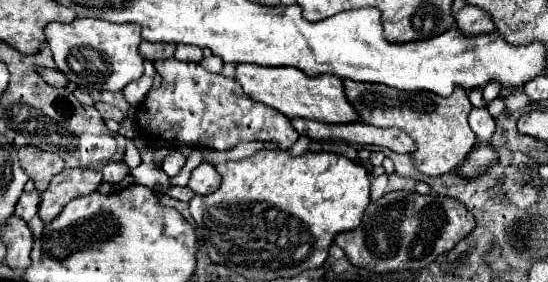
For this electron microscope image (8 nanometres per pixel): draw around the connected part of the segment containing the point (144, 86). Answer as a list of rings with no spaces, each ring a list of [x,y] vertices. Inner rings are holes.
[[[150,60],[144,62],[144,68],[146,68],[144,76],[142,76],[140,80],[124,86],[124,90],[122,90],[124,96],[126,96],[126,100],[128,100],[132,106],[140,106],[140,104],[144,102],[150,86],[152,86],[152,80],[154,80],[154,76],[156,76],[156,68],[154,68],[154,64],[152,64]]]

